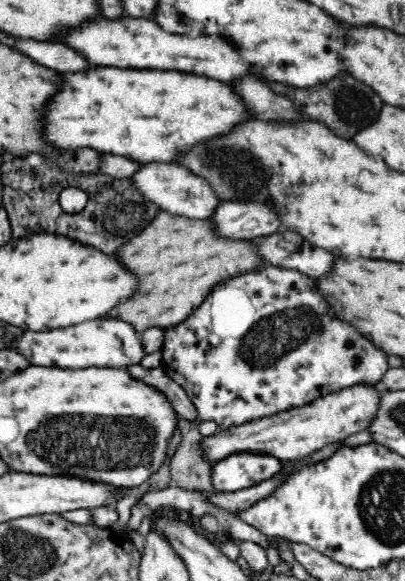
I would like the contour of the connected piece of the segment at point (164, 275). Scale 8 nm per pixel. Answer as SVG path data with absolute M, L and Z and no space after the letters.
M161 210L141 236L121 248L123 262L137 272L141 286L133 300L113 308L111 316L121 318L137 332L151 326L171 328L185 322L201 308L213 288L231 278L257 274L265 270L267 260L259 256L253 240L223 238L213 220L191 220Z

